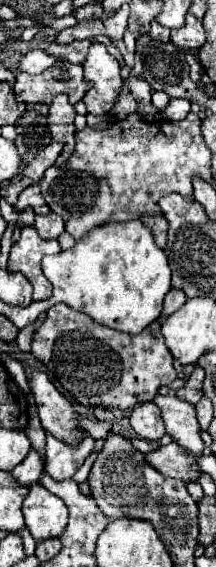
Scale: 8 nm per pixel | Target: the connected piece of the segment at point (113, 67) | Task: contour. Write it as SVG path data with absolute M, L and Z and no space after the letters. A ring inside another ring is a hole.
M93 43L83 63L85 75L93 83L89 93L85 93L83 101L87 105L87 113L91 115L105 115L117 103L117 97L123 87L123 79L119 75L121 67L119 61L109 55L107 47L101 43Z

